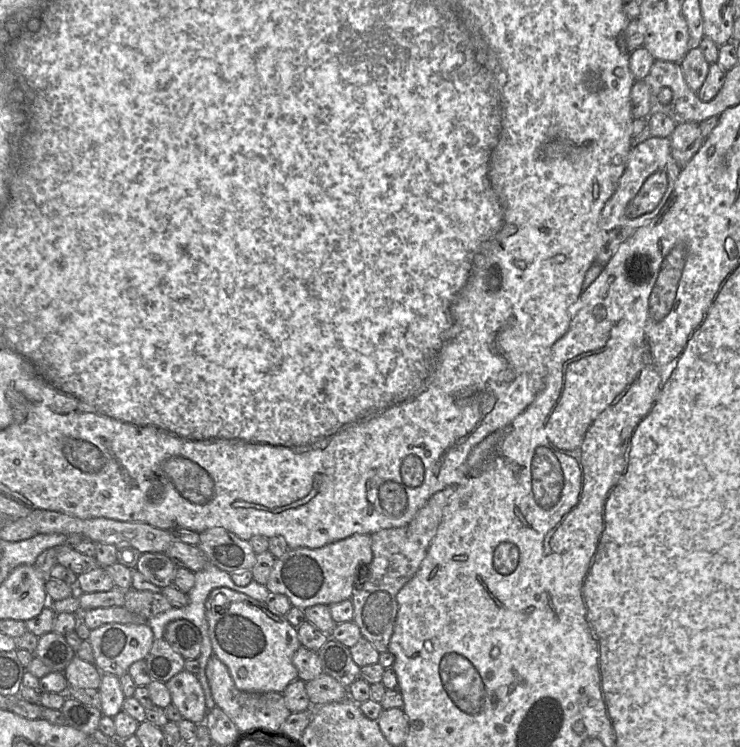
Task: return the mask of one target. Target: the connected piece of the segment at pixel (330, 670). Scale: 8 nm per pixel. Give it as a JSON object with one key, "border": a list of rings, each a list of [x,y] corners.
{"border":[[[329,638],[321,647],[318,656],[323,673],[335,678],[346,688],[361,677],[361,667],[354,662],[350,648],[333,638]]]}

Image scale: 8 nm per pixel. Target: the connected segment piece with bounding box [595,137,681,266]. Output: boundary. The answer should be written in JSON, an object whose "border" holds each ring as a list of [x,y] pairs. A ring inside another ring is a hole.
{"border":[[[650,137],[632,147],[614,194],[599,218],[600,247],[595,262],[606,266],[620,245],[653,219],[671,195],[681,167],[671,155],[670,137]]]}

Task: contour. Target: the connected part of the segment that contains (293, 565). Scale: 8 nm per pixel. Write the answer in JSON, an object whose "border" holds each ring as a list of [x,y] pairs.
{"border":[[[355,534],[320,548],[289,549],[275,563],[265,584],[271,593],[288,597],[291,605],[300,609],[332,604],[351,599],[359,573],[368,568],[373,559],[371,536]]]}

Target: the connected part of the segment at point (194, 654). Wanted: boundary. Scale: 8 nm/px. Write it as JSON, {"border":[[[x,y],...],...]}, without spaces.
{"border":[[[188,620],[170,622],[164,629],[163,639],[185,660],[196,660],[201,653],[201,633]]]}

